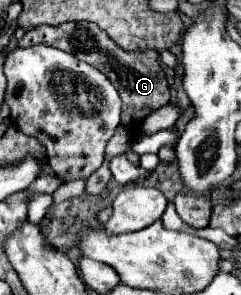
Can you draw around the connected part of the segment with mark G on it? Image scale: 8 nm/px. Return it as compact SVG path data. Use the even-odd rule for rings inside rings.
M62 23L58 27L50 27L50 25L40 25L32 31L26 31L24 37L18 41L20 47L32 47L32 45L50 45L50 47L58 47L86 63L90 63L92 67L98 67L102 73L108 75L108 79L114 83L114 87L120 93L122 99L122 123L128 127L128 131L132 133L132 139L138 139L138 135L134 133L134 127L140 125L140 121L164 107L170 101L170 89L166 83L166 75L162 71L162 65L158 61L158 53L156 51L124 51L122 47L118 47L96 23Z

